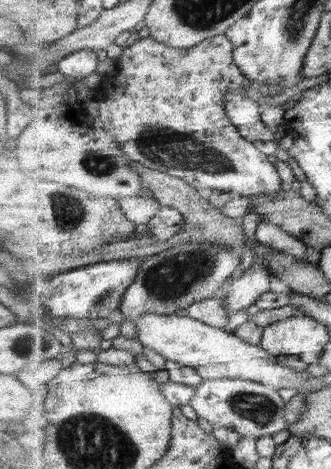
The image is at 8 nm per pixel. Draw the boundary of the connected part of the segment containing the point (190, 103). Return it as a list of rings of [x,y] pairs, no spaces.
[[[225,34],[204,40],[193,48],[171,48],[150,35],[137,39],[123,50],[115,72],[106,76],[97,88],[98,121],[114,135],[132,161],[186,180],[204,193],[215,188],[246,197],[279,196],[283,184],[275,163],[269,162],[258,144],[245,140],[226,111],[226,94],[235,91],[245,95],[243,84],[252,82],[235,64],[233,51],[233,41]]]

